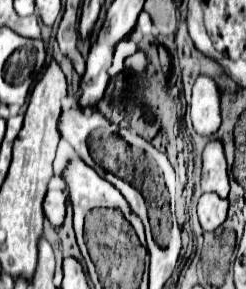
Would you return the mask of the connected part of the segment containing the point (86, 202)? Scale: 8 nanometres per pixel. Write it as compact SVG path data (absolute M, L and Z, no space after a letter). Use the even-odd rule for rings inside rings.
M73 157L65 165L65 169L61 171L61 177L73 205L73 225L77 235L81 235L83 219L91 209L113 207L113 209L125 211L127 215L131 213L131 207L127 205L125 197L111 183L99 177L95 169L85 165L79 157Z

